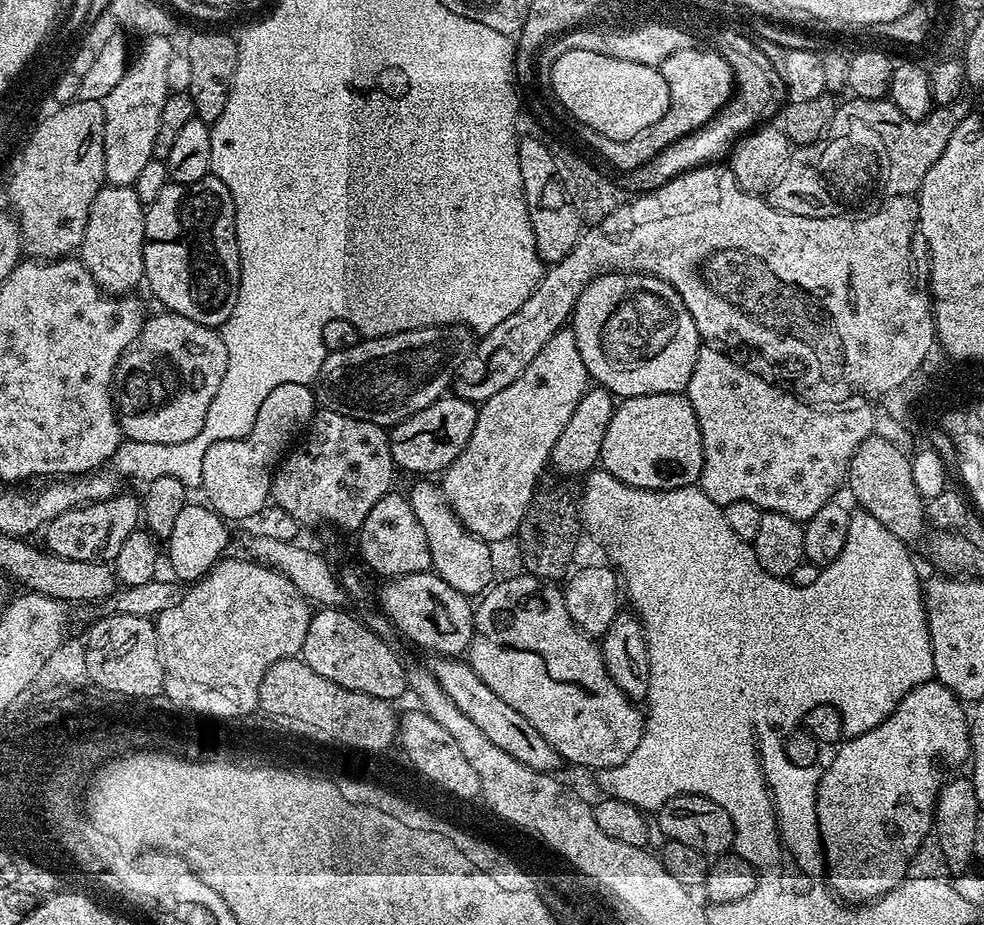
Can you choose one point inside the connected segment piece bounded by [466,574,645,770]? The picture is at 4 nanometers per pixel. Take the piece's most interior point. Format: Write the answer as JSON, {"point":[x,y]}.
{"point":[526,647]}

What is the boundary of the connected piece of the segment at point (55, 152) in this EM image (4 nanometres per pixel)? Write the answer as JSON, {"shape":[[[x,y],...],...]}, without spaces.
{"shape":[[[78,99],[77,106],[58,110],[58,115],[44,123],[43,128],[37,132],[27,155],[19,155],[16,162],[16,169],[8,180],[8,200],[12,203],[11,211],[14,213],[14,223],[23,251],[41,262],[59,260],[75,253],[84,240],[90,206],[106,184],[103,103],[94,101],[88,104]]]}

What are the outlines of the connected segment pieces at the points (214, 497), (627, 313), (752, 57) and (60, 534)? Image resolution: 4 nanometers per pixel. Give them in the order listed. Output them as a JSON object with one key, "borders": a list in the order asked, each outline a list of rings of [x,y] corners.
{"borders":[[[[286,382],[283,386],[274,386],[274,390],[266,394],[262,406],[258,406],[254,430],[250,430],[246,438],[214,442],[214,446],[202,454],[202,482],[199,491],[204,492],[203,499],[208,507],[225,522],[248,520],[258,515],[264,503],[269,503],[272,478],[282,457],[289,451],[293,441],[311,424],[317,411],[316,394],[309,385]]],[[[603,272],[600,276],[595,276],[576,300],[570,317],[570,331],[578,342],[578,354],[582,354],[582,362],[586,366],[589,377],[616,398],[642,394],[666,394],[667,392],[683,393],[690,382],[690,374],[694,374],[694,362],[702,347],[700,331],[696,329],[694,318],[690,310],[686,310],[686,302],[682,302],[678,290],[674,290],[674,286],[670,286],[662,278],[647,276],[645,272]]],[[[724,28],[716,36],[715,51],[720,53],[732,71],[734,91],[732,96],[698,130],[678,138],[678,142],[670,142],[666,150],[658,150],[654,158],[645,164],[643,169],[637,169],[633,175],[624,178],[624,186],[633,188],[650,188],[652,191],[666,186],[674,178],[686,174],[695,168],[702,168],[705,164],[714,164],[723,161],[731,153],[737,140],[744,136],[761,122],[771,121],[786,103],[786,93],[782,78],[778,78],[778,70],[770,66],[770,58],[758,50],[756,40],[751,35],[743,36],[732,28]]],[[[121,494],[93,504],[85,504],[83,508],[71,508],[66,514],[58,514],[43,529],[43,543],[47,551],[62,558],[75,560],[99,560],[101,562],[115,561],[118,550],[126,543],[126,538],[137,531],[142,520],[142,504],[127,494]]]]}

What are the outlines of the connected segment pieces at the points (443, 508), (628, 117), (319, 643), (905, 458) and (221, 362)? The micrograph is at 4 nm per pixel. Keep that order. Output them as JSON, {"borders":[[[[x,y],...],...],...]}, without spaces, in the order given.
{"borders":[[[[416,482],[412,489],[406,492],[410,506],[414,510],[414,518],[422,522],[422,530],[426,530],[426,546],[432,559],[431,571],[442,578],[442,582],[450,582],[454,590],[464,596],[476,598],[493,583],[492,552],[489,541],[480,540],[454,514],[443,491],[436,488],[432,482]]],[[[570,50],[562,54],[552,67],[551,83],[558,102],[574,119],[611,140],[634,138],[634,134],[646,130],[646,126],[654,126],[670,106],[670,86],[659,67],[625,62],[622,58],[606,58],[606,54],[593,54],[590,50]]],[[[320,608],[313,611],[310,630],[306,630],[306,642],[302,658],[322,678],[338,682],[346,690],[358,690],[374,698],[396,702],[403,692],[409,691],[408,672],[402,661],[396,657],[397,649],[382,642],[355,615],[339,608]]],[[[867,436],[862,446],[854,450],[854,458],[850,458],[846,488],[852,491],[853,498],[860,503],[857,505],[863,511],[878,518],[890,534],[912,546],[926,529],[926,500],[914,484],[909,453],[900,448],[899,443],[888,441],[886,436]]],[[[164,310],[161,313],[161,316],[149,315],[145,319],[144,328],[138,334],[138,338],[132,341],[128,351],[120,357],[120,361],[112,371],[112,403],[116,405],[116,421],[120,424],[120,431],[127,439],[134,442],[154,442],[155,444],[181,444],[190,442],[190,438],[194,438],[194,434],[198,434],[198,430],[202,430],[202,422],[206,422],[206,410],[210,410],[210,402],[214,402],[214,394],[218,394],[218,386],[222,386],[228,359],[224,340],[217,329],[202,326],[190,318],[178,315],[177,312]]]]}

